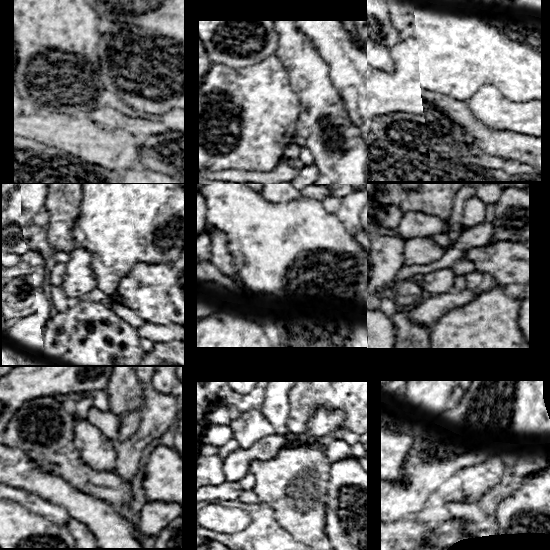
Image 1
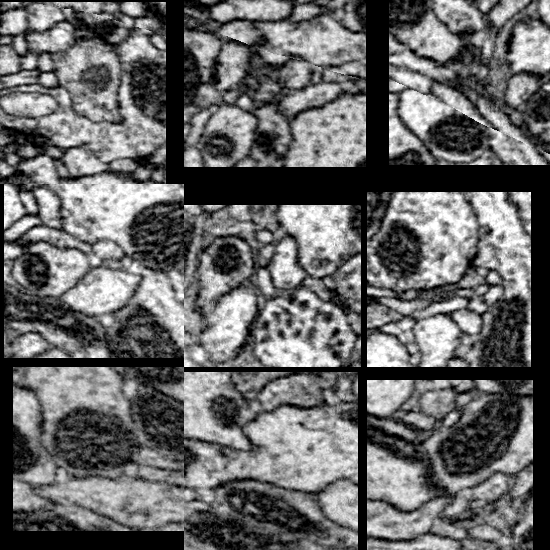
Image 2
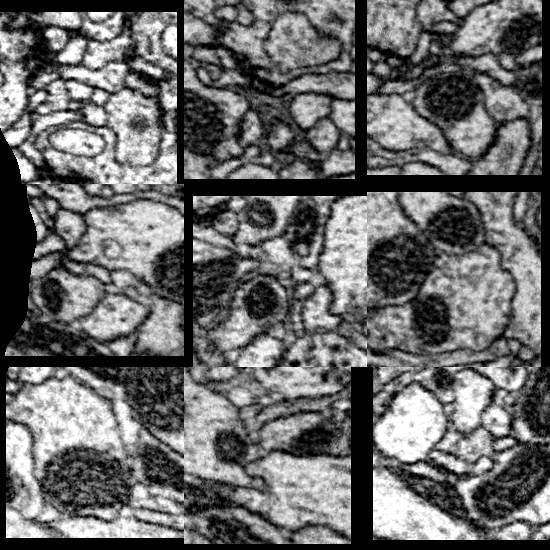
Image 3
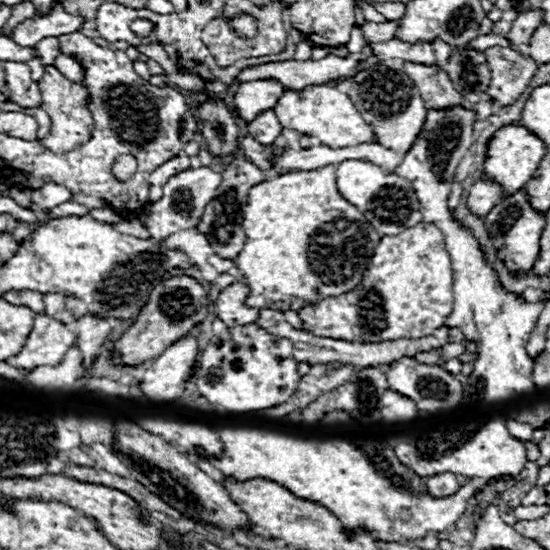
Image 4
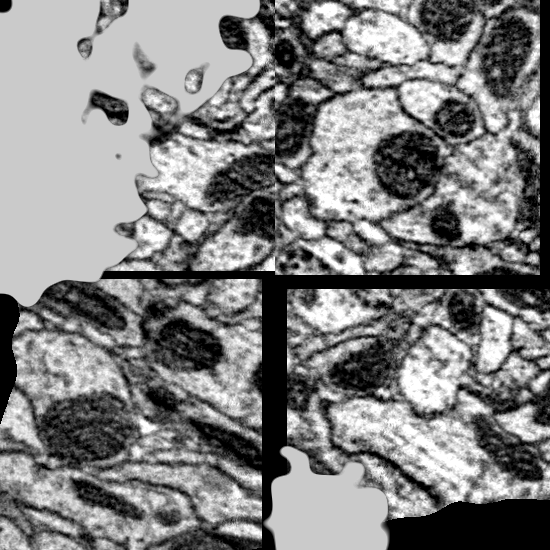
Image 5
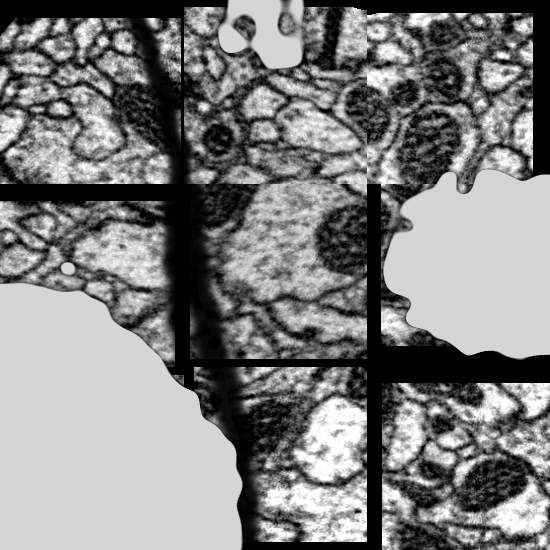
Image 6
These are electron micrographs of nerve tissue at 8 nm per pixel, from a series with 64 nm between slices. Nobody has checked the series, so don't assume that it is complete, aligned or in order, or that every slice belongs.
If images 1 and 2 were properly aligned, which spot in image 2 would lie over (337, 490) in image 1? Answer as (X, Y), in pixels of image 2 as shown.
(135, 71)

